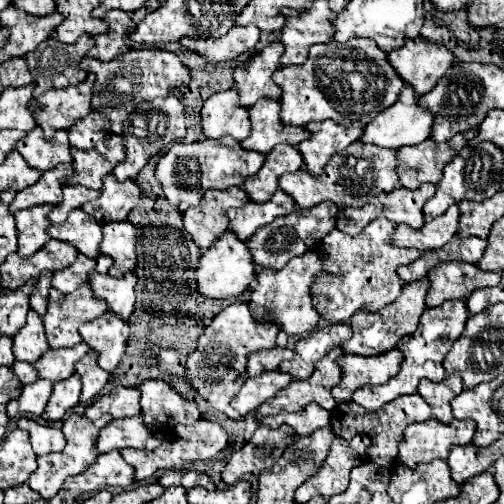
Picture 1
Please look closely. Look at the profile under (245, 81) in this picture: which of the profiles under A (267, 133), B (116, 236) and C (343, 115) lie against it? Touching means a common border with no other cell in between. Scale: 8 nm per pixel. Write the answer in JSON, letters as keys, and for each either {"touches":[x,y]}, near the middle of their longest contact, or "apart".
{"A":{"touches":[264,97]},"B":"apart","C":{"touches":[276,82]}}

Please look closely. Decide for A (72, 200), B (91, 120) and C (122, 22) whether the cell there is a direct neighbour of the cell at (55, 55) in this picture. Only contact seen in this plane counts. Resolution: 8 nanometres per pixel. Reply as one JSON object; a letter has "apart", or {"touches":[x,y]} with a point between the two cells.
{"A":"apart","B":"apart","C":{"touches":[93,47]}}

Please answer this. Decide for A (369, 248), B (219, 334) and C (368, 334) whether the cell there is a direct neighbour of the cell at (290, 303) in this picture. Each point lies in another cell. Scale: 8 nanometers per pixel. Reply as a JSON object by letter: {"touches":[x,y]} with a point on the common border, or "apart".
{"A":{"touches":[315,281]},"B":{"touches":[263,317]},"C":"apart"}

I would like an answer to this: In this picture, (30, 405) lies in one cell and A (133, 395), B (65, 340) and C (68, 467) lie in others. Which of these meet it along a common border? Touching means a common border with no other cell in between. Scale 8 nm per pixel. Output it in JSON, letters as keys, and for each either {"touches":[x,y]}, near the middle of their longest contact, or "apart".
{"A":"apart","B":"apart","C":"apart"}

